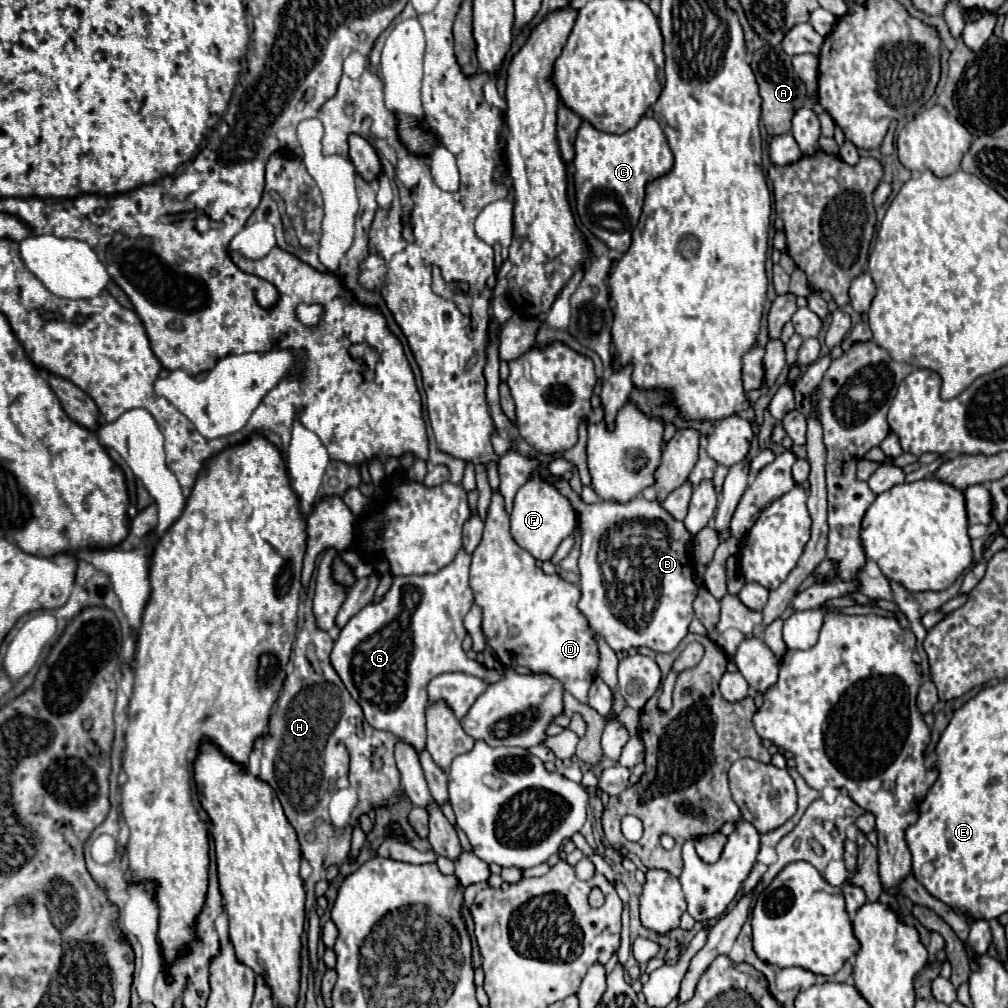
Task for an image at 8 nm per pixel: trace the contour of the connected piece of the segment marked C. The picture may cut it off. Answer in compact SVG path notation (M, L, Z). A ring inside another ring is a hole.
M644 116L634 130L628 130L626 134L608 134L584 122L578 130L574 150L576 208L582 224L606 242L608 248L626 252L642 212L646 184L666 176L674 166L674 154L660 124L654 118Z

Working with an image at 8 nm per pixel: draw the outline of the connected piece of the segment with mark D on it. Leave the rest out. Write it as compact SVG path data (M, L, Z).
M492 494L484 538L472 554L470 588L484 614L486 642L502 666L526 666L532 672L546 672L560 680L574 698L588 698L600 652L586 616L578 610L580 588L558 574L544 574L534 564L534 556L512 540L510 518L504 512L500 494Z

